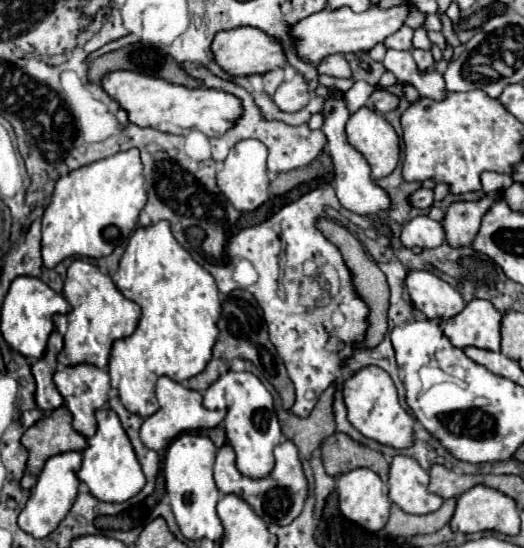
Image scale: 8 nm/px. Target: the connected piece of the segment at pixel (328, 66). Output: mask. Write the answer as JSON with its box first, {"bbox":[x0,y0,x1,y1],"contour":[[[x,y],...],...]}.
{"bbox":[318,55,350,79],"contour":[[[328,55],[322,63],[318,63],[318,75],[332,75],[332,77],[342,77],[342,79],[350,79],[350,67],[346,63],[346,59],[342,55]]]}

